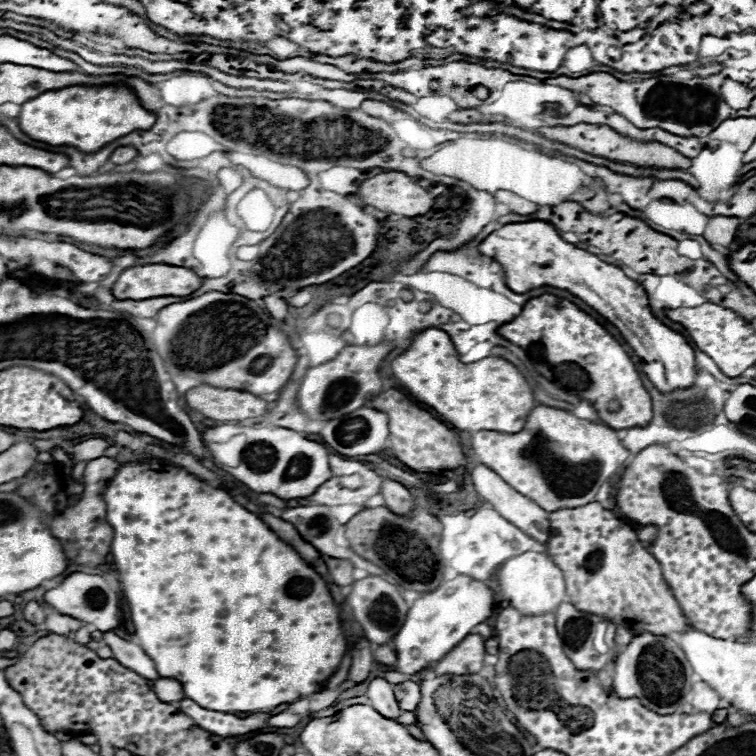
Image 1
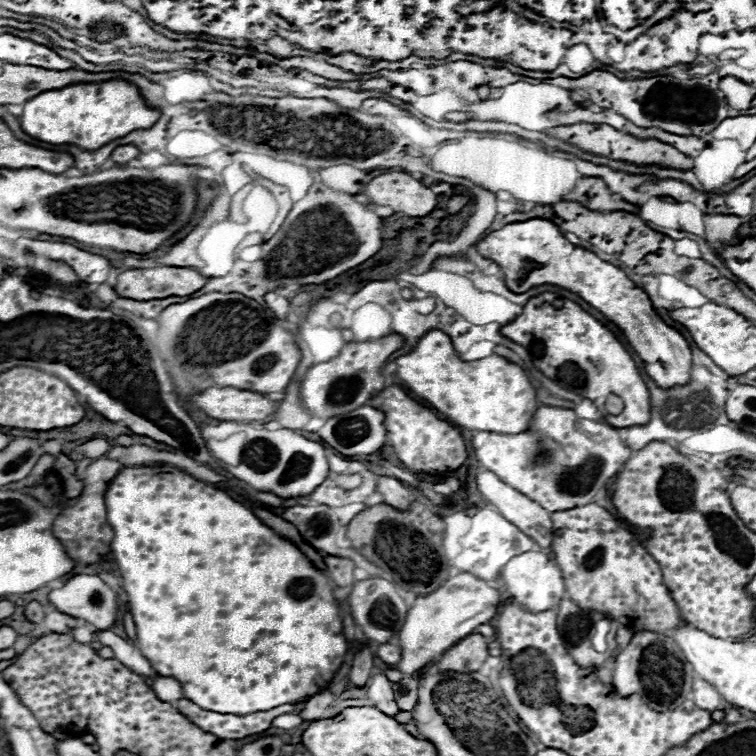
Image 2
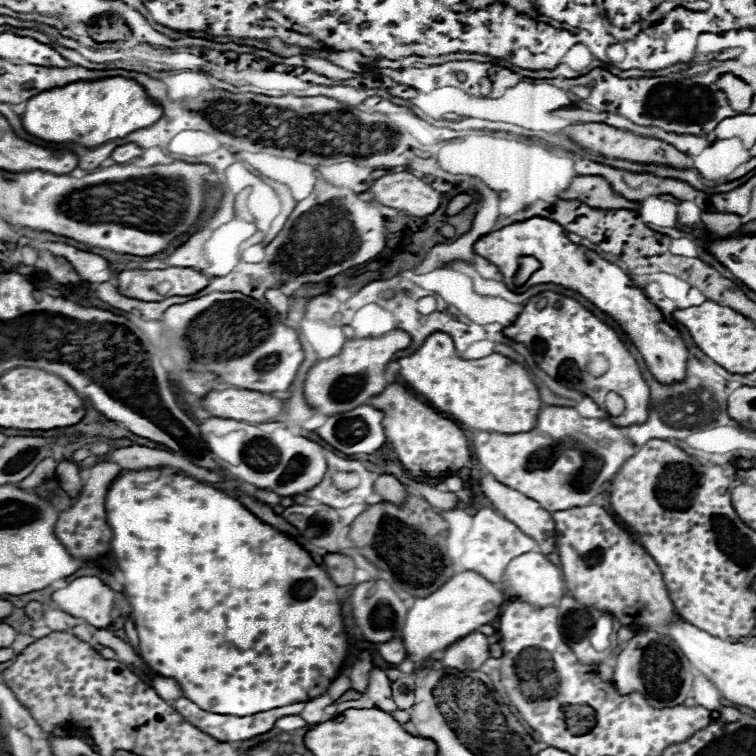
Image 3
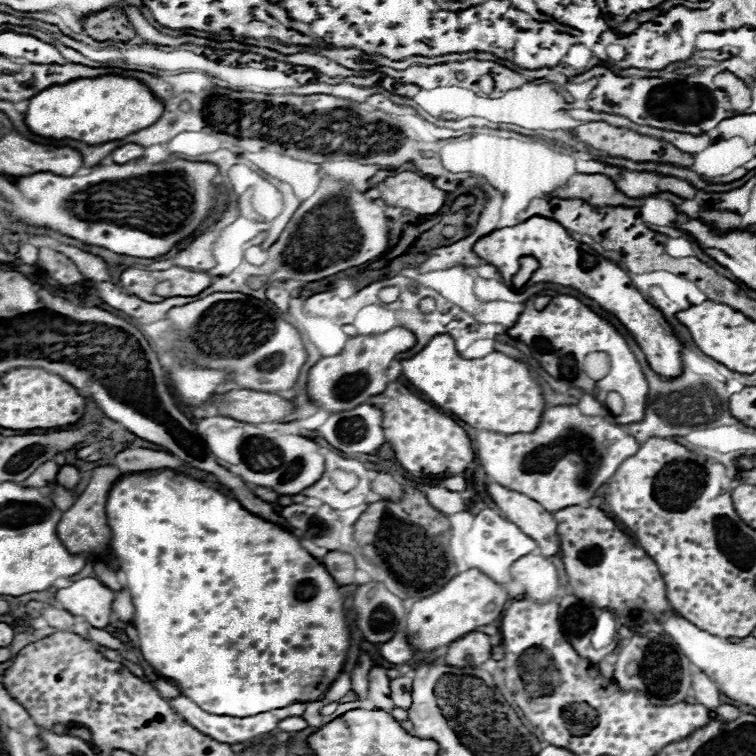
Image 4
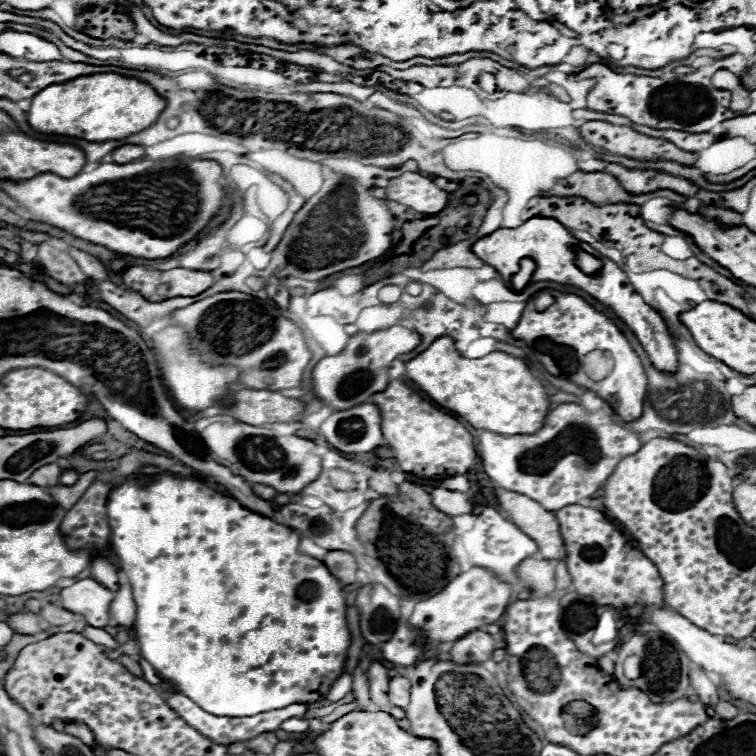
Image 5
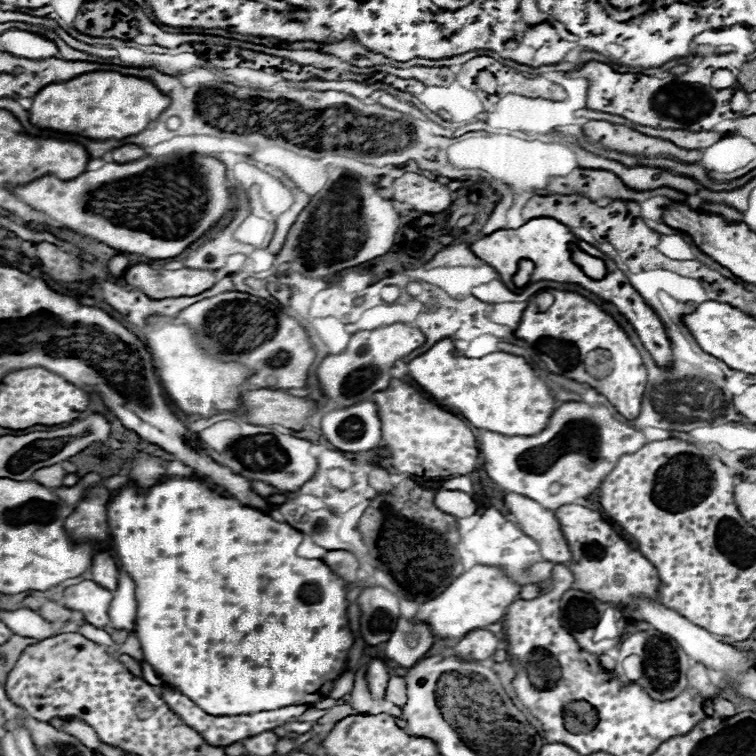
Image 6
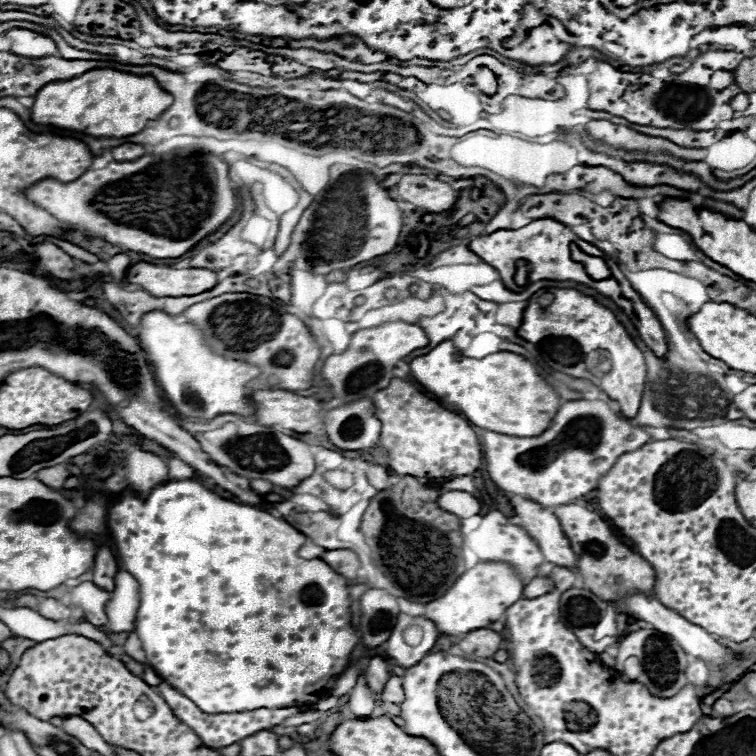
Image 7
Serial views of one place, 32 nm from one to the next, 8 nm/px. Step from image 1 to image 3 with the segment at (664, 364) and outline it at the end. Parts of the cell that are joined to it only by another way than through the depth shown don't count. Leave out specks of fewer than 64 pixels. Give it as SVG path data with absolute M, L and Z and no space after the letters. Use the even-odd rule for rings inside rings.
M530 218L524 222L504 226L500 230L482 236L474 244L474 250L476 254L480 254L482 258L490 260L500 268L500 272L504 274L504 284L516 294L526 292L530 286L548 284L548 282L560 284L564 288L582 294L596 308L600 308L604 314L608 314L612 320L616 320L622 326L626 336L644 356L650 374L660 384L676 384L676 380L684 380L688 370L688 348L680 338L680 334L664 322L658 308L644 296L644 292L640 292L640 288L634 286L634 282L628 278L626 272L622 272L616 264L602 260L596 252L588 250L586 246L572 244L556 222L546 218ZM524 256L534 256L540 262L540 268L528 278L526 284L516 286L514 276L518 274L520 258Z

